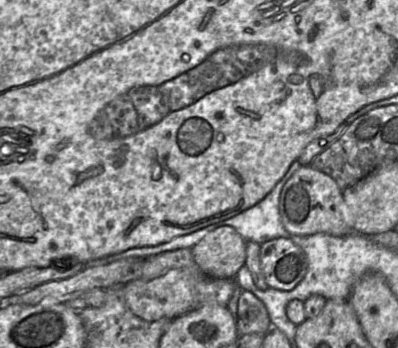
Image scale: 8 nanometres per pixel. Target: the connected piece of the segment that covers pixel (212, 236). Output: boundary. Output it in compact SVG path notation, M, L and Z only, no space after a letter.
M220 226L207 233L191 250L194 261L199 269L207 276L212 278L235 278L239 269L245 265L246 261L246 242L244 238L232 226Z

